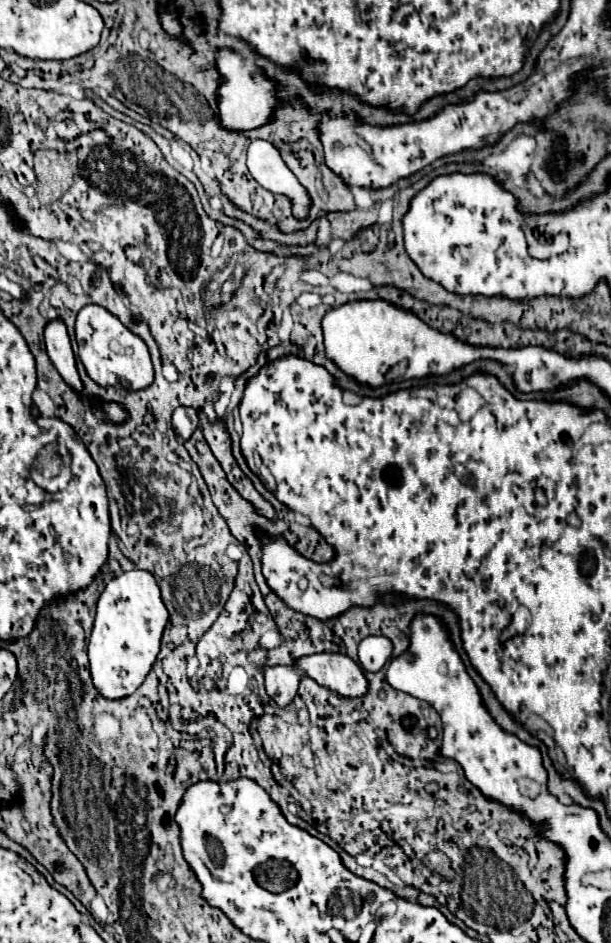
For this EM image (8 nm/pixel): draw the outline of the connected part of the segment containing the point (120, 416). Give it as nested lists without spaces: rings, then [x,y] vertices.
[[[109,403],[109,405],[103,405],[103,411],[105,411],[107,419],[111,419],[113,423],[119,423],[119,421],[127,419],[125,411],[123,411],[123,409],[121,409],[117,403]]]

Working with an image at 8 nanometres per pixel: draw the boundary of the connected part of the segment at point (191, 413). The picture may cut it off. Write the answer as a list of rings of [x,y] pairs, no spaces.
[[[179,407],[179,427],[175,427],[177,435],[189,439],[189,435],[197,429],[197,411],[189,407]]]

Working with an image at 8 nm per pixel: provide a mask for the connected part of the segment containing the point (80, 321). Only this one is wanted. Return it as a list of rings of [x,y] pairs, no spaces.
[[[85,305],[75,323],[75,337],[79,345],[79,359],[87,371],[87,375],[101,387],[123,385],[131,391],[147,389],[153,383],[153,365],[149,357],[149,349],[139,335],[127,329],[115,315],[99,305]]]

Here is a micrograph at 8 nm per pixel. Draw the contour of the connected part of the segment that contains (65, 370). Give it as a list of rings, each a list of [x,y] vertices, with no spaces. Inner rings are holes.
[[[53,319],[53,321],[47,323],[45,345],[47,345],[47,355],[53,361],[59,375],[71,387],[75,387],[75,391],[79,391],[83,385],[79,383],[79,375],[77,375],[77,369],[75,369],[75,357],[73,357],[73,351],[71,351],[67,327],[61,319]]]

